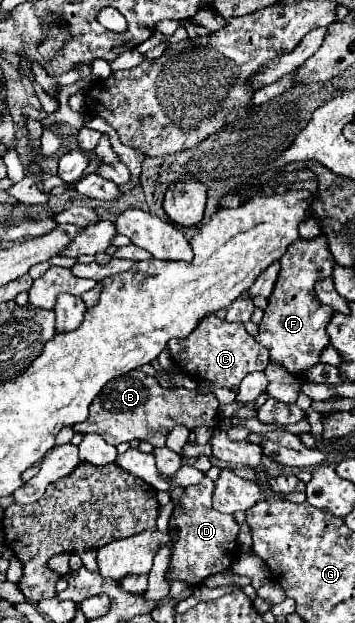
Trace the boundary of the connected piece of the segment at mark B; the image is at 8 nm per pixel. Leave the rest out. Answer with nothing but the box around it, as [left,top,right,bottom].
[74,370,220,446]

